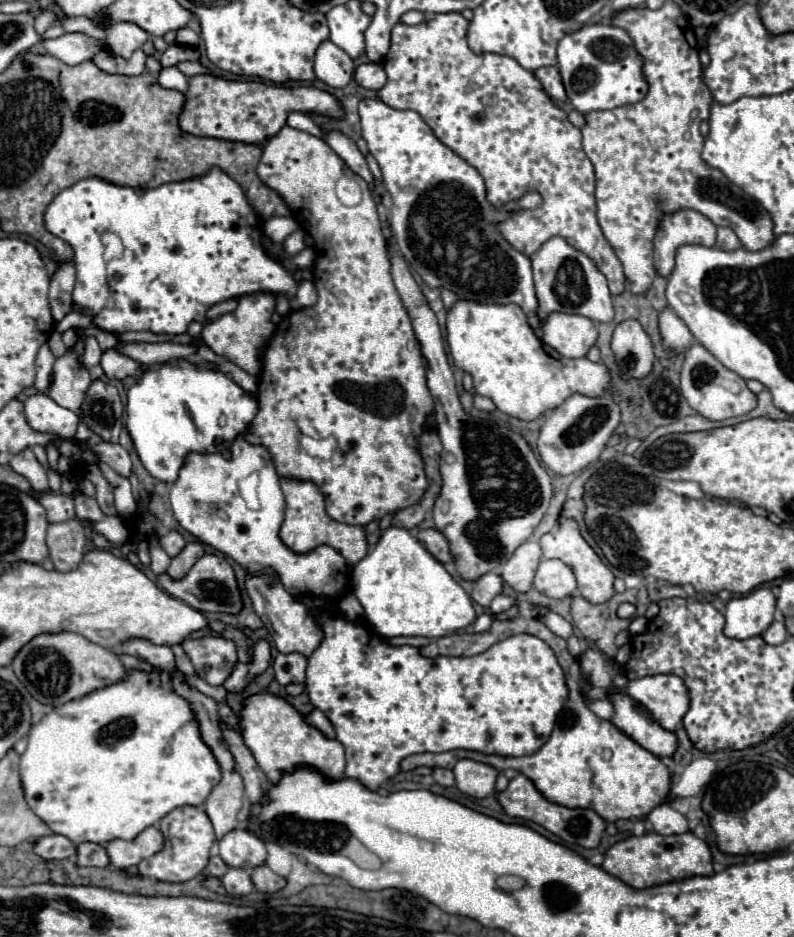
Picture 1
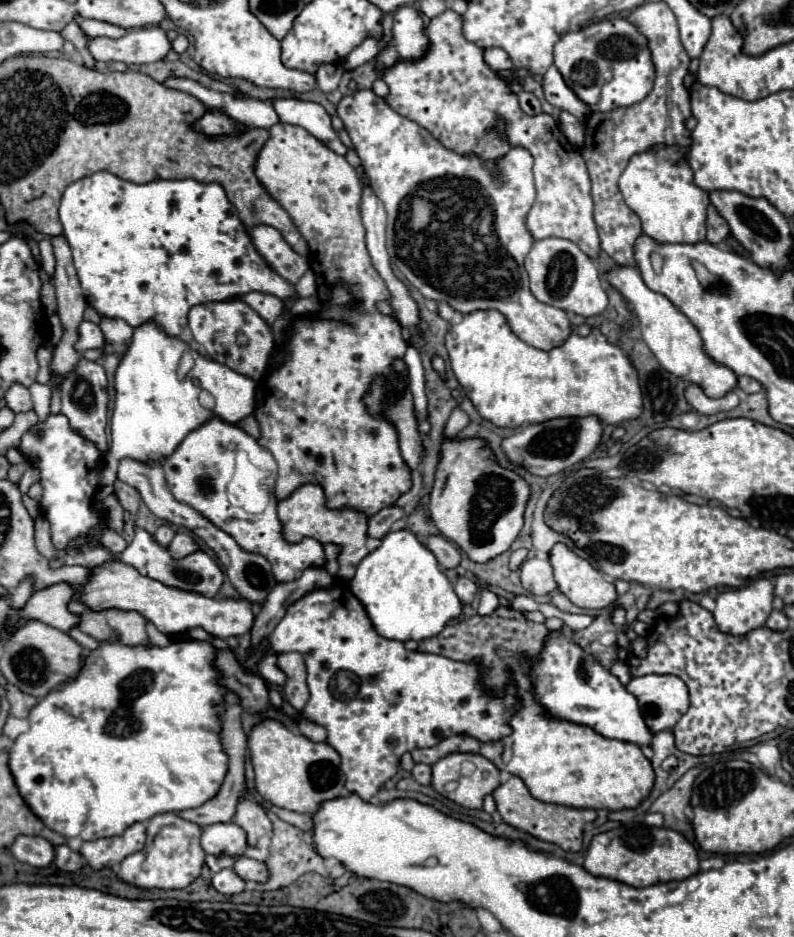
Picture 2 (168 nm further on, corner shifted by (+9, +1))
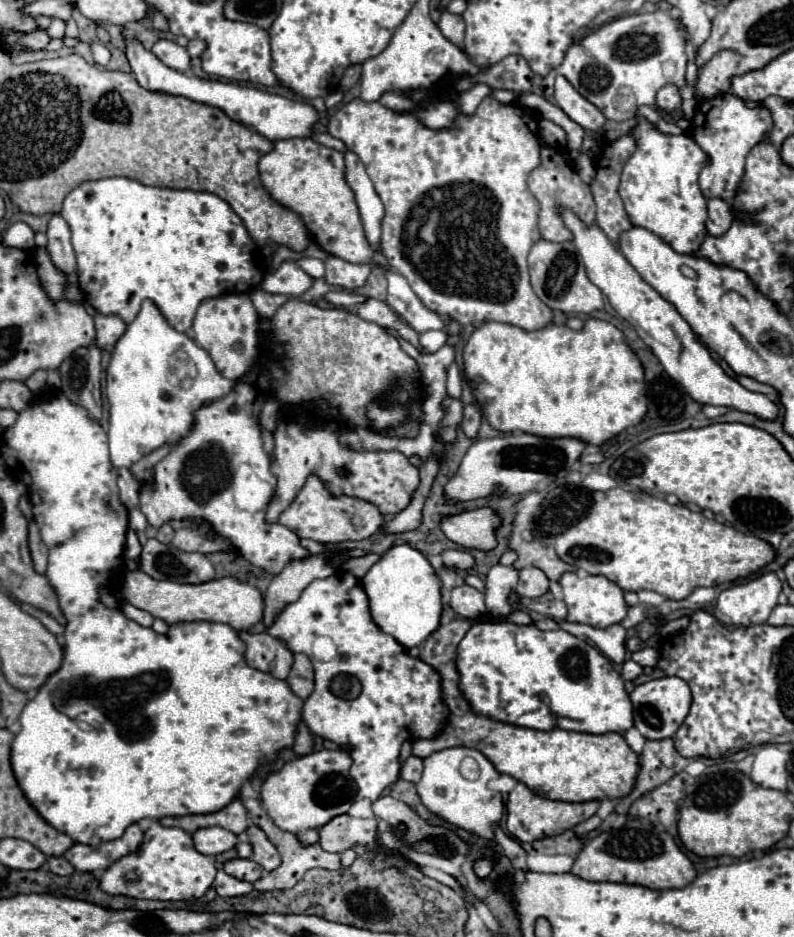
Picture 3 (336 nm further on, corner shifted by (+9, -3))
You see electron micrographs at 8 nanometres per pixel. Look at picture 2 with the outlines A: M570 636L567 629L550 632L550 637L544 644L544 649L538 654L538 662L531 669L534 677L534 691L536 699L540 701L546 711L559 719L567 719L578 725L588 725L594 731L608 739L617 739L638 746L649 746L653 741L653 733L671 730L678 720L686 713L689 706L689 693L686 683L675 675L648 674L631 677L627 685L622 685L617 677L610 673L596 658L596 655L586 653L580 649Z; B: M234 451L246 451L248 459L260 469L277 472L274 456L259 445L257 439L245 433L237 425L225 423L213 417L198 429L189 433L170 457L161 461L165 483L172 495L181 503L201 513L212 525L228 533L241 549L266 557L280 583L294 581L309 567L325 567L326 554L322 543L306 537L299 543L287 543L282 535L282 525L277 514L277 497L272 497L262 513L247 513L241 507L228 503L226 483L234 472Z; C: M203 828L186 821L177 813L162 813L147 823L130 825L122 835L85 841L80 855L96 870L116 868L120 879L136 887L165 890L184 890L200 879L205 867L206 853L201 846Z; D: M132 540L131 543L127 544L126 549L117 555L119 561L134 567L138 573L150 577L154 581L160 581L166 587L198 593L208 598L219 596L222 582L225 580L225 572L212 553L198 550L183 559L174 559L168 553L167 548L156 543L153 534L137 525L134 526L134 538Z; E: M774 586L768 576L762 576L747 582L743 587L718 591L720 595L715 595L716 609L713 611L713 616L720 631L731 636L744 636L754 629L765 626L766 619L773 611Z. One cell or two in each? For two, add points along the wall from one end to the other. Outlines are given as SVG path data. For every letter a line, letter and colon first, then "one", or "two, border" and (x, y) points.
A: two, border (625, 686), (637, 700), (641, 716), (645, 724), (653, 732)
B: one
C: two, border (146, 823), (146, 839), (143, 846), (136, 852), (128, 854), (117, 867)
D: one
E: one

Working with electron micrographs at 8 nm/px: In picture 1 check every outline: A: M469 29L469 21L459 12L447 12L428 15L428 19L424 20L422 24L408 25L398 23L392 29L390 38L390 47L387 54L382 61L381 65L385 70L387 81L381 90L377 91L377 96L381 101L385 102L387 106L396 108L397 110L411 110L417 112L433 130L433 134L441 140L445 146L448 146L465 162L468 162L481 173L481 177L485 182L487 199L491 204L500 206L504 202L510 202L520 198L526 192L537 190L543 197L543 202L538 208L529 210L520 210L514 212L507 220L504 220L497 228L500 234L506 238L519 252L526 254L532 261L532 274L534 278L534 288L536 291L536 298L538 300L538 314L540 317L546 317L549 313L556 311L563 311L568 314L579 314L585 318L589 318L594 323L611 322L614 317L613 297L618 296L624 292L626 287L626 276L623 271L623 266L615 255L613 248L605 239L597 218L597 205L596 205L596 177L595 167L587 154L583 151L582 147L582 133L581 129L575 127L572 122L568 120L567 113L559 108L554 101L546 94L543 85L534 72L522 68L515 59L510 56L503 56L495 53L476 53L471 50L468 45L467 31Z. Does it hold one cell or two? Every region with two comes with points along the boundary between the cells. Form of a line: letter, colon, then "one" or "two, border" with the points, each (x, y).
A: two, border (530, 257), (547, 239), (553, 235), (561, 235), (596, 263), (606, 279), (612, 297)

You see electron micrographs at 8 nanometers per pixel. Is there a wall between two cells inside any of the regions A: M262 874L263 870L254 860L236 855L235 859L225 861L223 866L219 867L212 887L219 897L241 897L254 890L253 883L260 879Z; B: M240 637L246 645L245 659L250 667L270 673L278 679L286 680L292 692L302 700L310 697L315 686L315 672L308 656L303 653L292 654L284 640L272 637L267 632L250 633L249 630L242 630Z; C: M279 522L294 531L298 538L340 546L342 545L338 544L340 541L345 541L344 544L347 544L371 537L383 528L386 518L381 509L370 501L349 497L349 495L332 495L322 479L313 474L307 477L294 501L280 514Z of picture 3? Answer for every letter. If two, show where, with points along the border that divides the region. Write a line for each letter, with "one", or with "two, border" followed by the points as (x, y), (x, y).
A: two, border (220, 867), (229, 874), (252, 883)
B: two, border (294, 654), (291, 668), (284, 679)
C: one

